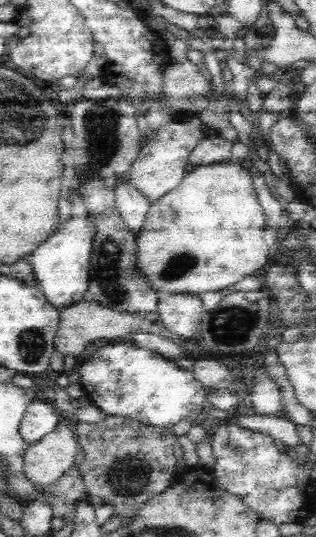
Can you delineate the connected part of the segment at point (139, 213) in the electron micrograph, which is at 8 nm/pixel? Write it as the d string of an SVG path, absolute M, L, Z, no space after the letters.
M122 178L122 182L114 190L115 205L124 227L136 237L144 229L150 205L134 187L130 189L124 187L123 182L125 179L127 178Z

